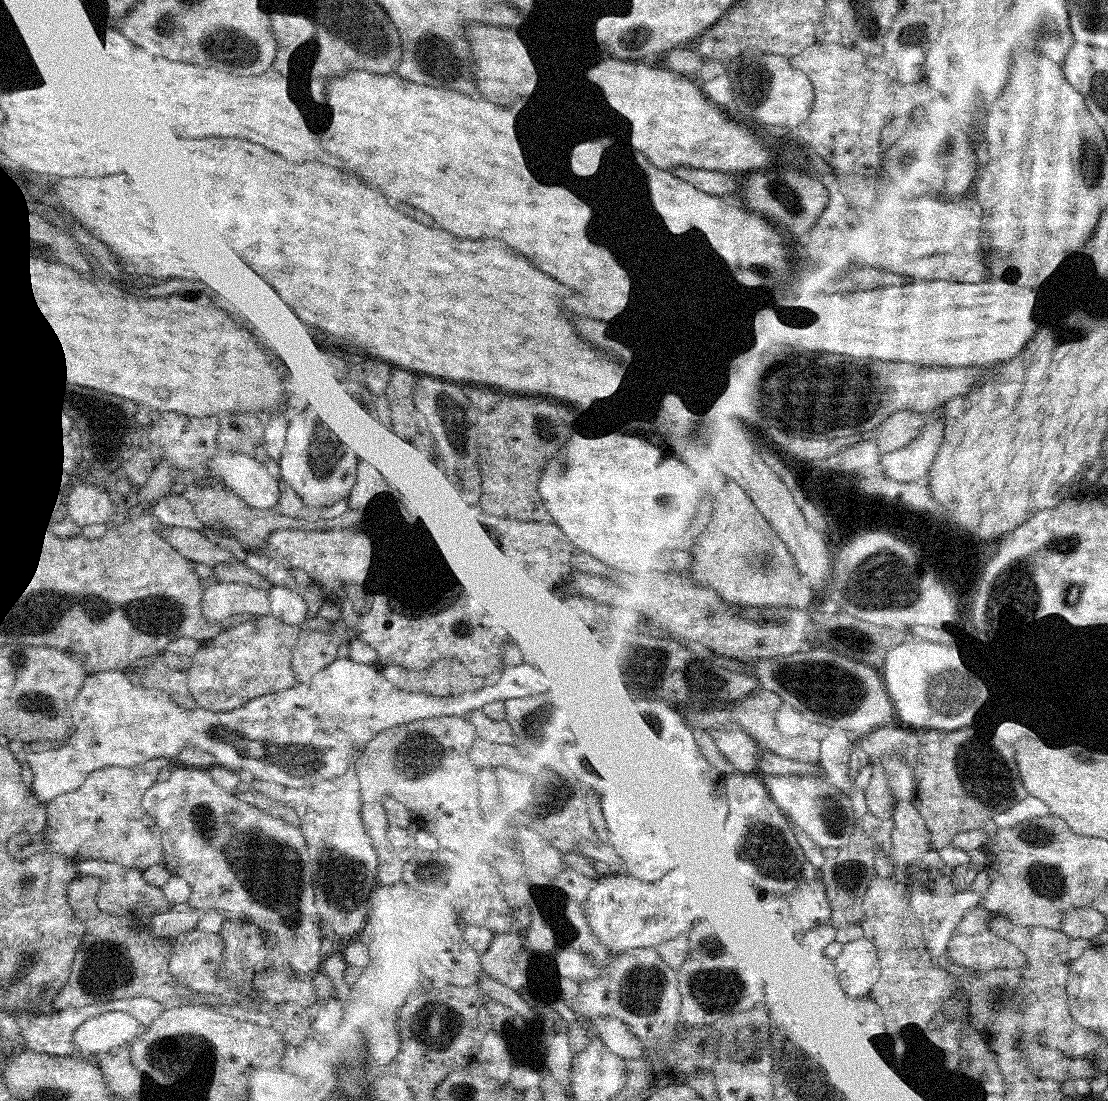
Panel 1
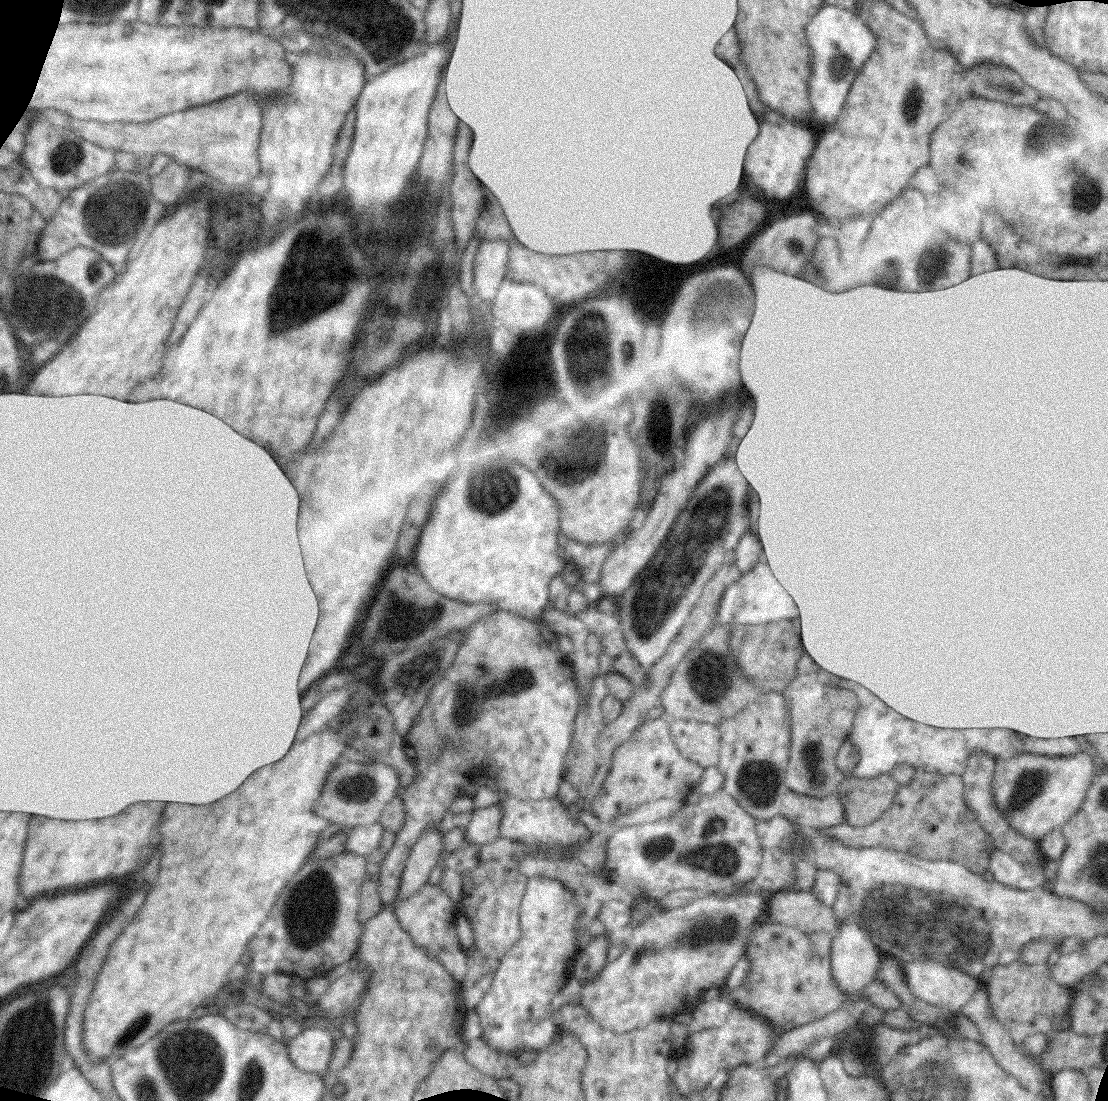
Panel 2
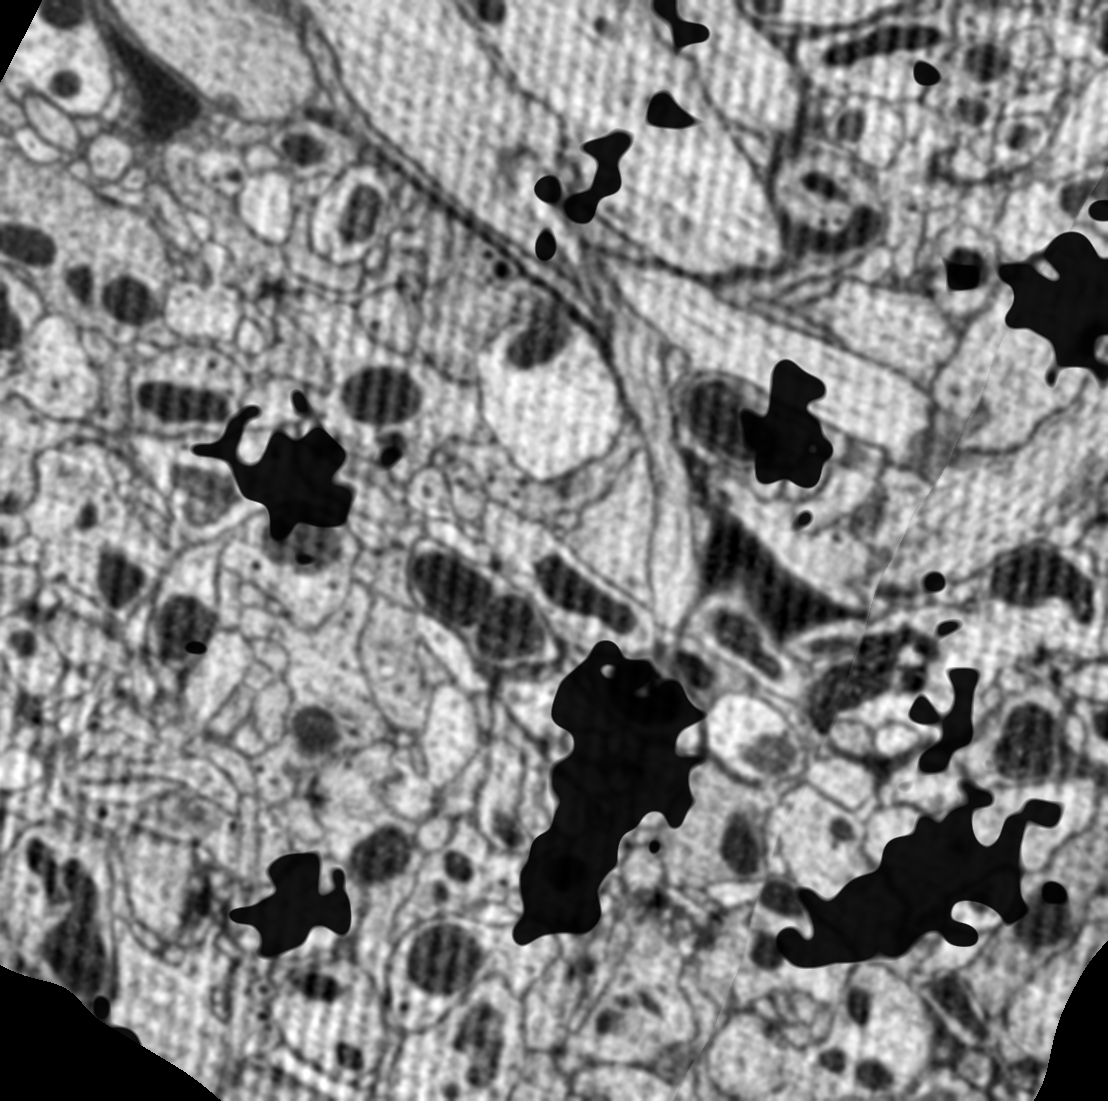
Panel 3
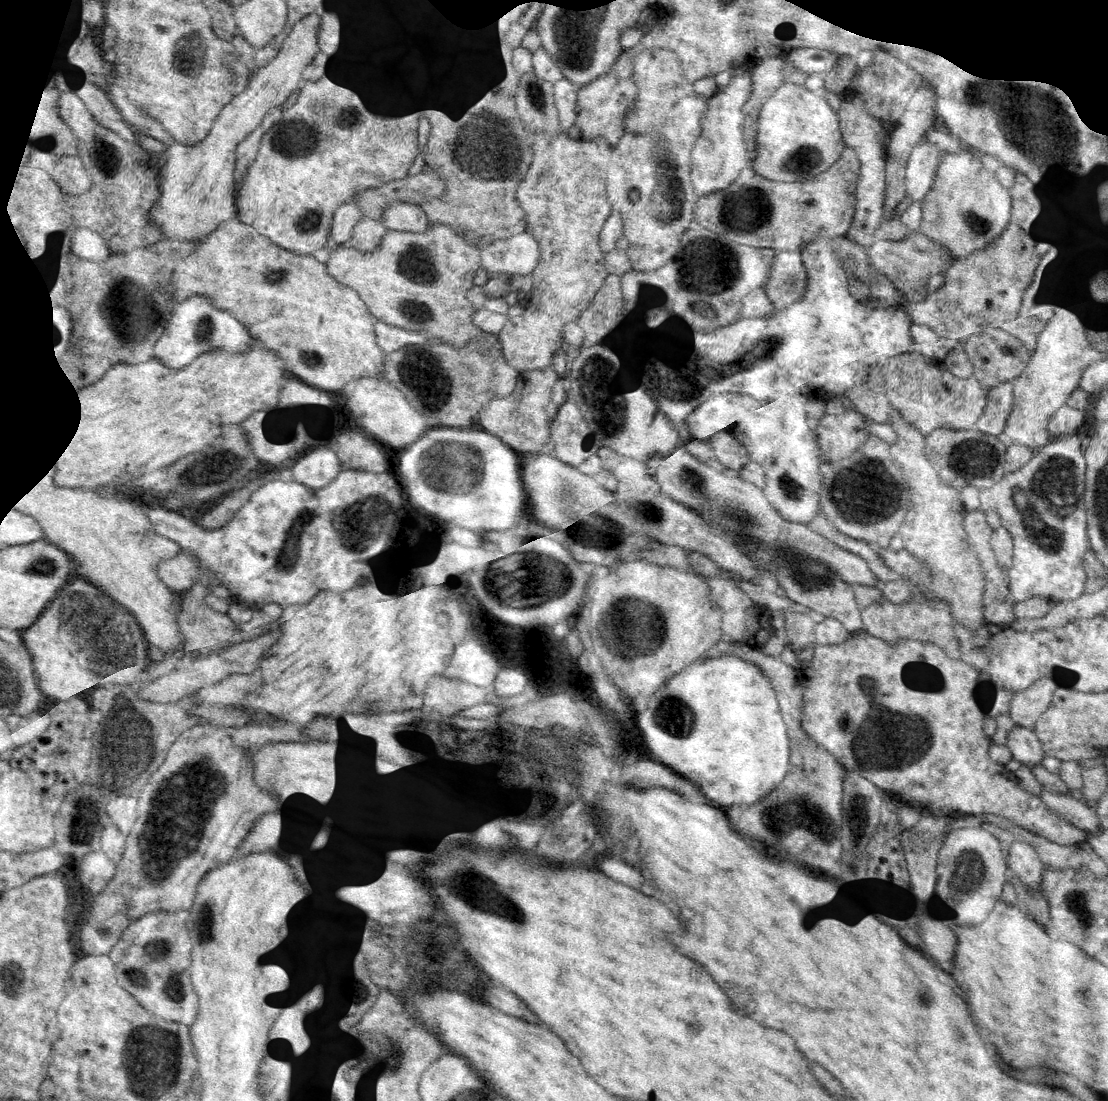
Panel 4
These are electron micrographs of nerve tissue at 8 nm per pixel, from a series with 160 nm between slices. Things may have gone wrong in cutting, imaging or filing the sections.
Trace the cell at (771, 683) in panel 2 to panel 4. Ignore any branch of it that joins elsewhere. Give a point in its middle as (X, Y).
(838, 436)

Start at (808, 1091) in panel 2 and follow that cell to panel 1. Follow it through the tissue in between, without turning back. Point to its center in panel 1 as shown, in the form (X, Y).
(97, 1035)

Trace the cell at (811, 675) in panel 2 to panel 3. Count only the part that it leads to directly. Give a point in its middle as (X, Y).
(270, 707)

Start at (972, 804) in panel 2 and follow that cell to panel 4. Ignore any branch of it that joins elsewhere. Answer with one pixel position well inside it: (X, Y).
(908, 263)

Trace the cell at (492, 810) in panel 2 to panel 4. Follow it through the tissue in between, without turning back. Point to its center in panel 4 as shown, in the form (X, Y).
(1025, 748)

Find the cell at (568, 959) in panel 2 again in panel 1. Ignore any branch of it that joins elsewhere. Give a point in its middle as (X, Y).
(296, 738)

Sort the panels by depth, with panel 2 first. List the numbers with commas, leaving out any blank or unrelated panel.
2, 4, 1, 3

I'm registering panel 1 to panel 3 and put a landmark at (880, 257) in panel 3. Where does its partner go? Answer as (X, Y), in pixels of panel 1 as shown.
(843, 208)

